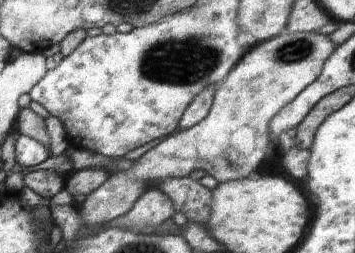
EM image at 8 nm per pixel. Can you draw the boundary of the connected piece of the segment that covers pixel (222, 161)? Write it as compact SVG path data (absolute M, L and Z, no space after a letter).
M282 32L270 40L249 48L227 79L215 88L214 102L207 117L187 131L174 132L160 141L146 147L137 154L137 160L129 170L115 170L97 190L87 195L79 208L79 214L87 225L110 224L125 215L135 205L139 196L149 188L157 188L158 181L189 177L194 170L203 170L219 183L256 175L258 166L265 159L270 144L271 120L290 104L307 86L310 86L322 72L325 60L337 46L328 36L313 32Z

